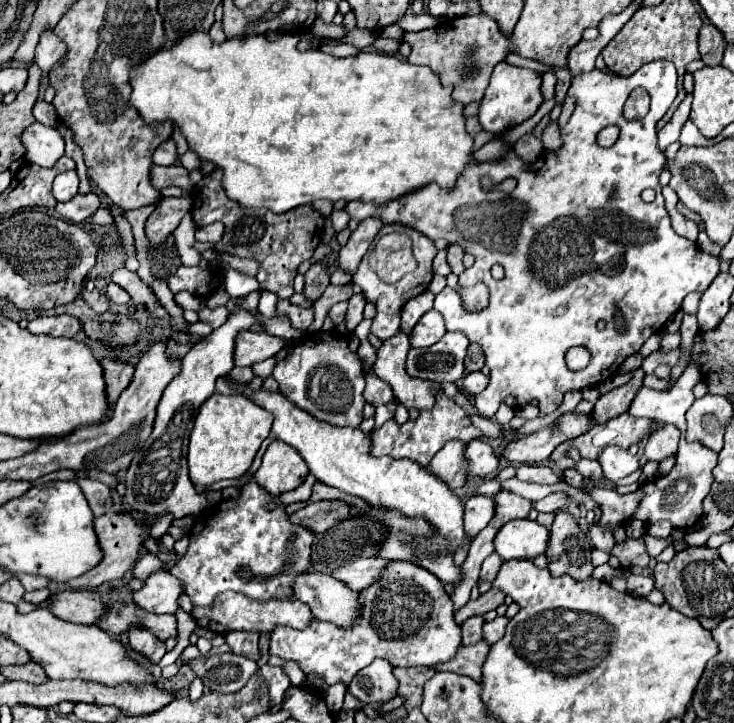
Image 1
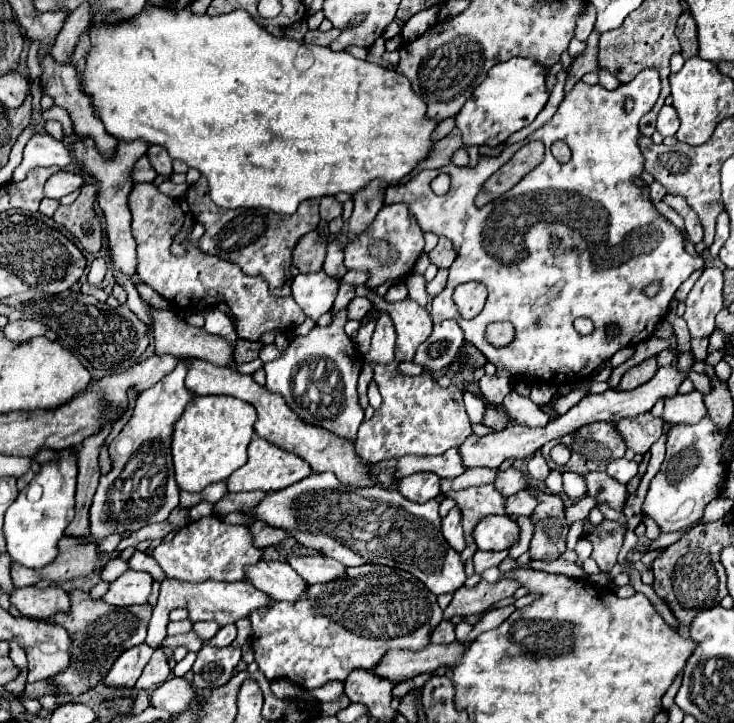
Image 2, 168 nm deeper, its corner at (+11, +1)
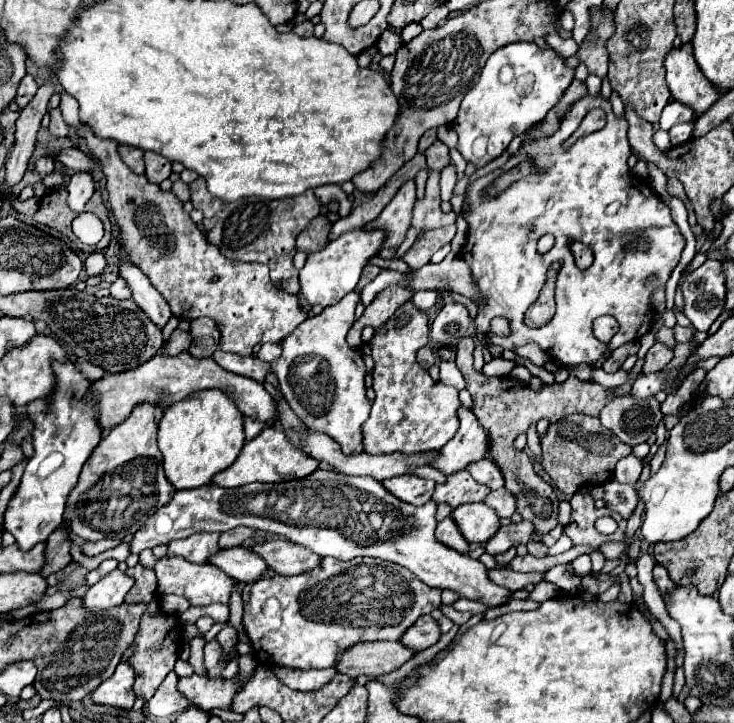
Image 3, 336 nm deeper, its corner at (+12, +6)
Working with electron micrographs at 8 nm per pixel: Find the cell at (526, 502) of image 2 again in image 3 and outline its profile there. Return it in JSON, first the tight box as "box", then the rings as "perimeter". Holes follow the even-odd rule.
{"box":[484,488,516,518],"perimeter":[[[506,488],[490,492],[484,498],[484,504],[494,508],[500,518],[510,518],[516,512],[516,500],[514,500],[514,496],[510,492],[506,492]]]}

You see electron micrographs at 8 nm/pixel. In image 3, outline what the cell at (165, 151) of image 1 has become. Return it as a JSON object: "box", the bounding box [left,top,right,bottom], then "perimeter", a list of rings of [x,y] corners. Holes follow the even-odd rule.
{"box":[144,152,172,184],"perimeter":[[[146,152],[146,154],[144,154],[144,164],[146,164],[144,176],[146,176],[150,182],[156,182],[156,184],[160,184],[162,180],[166,180],[166,178],[170,176],[170,172],[172,172],[170,162],[168,162],[164,156],[154,154],[154,152]]]}

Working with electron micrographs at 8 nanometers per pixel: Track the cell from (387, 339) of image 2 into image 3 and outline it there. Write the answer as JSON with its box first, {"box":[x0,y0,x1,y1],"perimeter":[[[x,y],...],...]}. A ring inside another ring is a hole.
{"box":[346,284,414,349],"perimeter":[[[394,284],[390,288],[384,288],[352,325],[346,337],[347,344],[351,348],[358,349],[362,345],[361,333],[364,327],[372,326],[378,330],[400,308],[400,304],[408,302],[412,296],[414,290],[406,284]]]}

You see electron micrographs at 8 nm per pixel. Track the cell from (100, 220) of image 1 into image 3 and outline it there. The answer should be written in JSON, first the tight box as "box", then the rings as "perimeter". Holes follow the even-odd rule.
{"box":[160,330,192,356],"perimeter":[[[174,330],[174,334],[172,334],[170,342],[168,342],[168,344],[164,344],[164,348],[162,348],[160,352],[164,352],[164,354],[174,354],[174,356],[176,356],[178,352],[184,352],[184,350],[188,350],[190,342],[192,342],[192,336],[190,336],[188,332]]]}

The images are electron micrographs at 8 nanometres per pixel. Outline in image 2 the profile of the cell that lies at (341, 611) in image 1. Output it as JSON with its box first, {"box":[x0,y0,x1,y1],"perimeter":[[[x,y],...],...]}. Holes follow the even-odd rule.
{"box":[247,561,309,601],"perimeter":[[[259,561],[247,567],[247,579],[277,601],[299,601],[309,589],[309,583],[289,563],[277,561]]]}

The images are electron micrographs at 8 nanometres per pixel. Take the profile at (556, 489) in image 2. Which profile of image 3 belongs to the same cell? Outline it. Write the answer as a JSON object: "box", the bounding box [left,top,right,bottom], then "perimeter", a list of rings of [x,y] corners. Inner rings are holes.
{"box":[526,424,540,464],"perimeter":[[[530,424],[526,434],[528,434],[528,448],[534,452],[536,462],[540,464],[540,438],[538,438],[538,432],[536,432],[536,424]]]}

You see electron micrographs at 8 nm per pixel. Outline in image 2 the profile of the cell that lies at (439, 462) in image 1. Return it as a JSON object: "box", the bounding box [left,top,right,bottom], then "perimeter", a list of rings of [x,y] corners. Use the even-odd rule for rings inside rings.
{"box":[399,473,441,503],"perimeter":[[[413,473],[399,481],[399,493],[415,503],[425,503],[441,493],[441,479],[435,473]]]}

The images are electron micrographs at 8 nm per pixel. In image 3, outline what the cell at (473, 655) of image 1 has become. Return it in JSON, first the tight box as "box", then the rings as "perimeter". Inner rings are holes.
{"box":[334,642,414,678],"perimeter":[[[400,642],[354,644],[348,652],[340,652],[340,660],[336,660],[334,670],[352,678],[360,674],[380,676],[400,668],[412,656],[414,652],[404,648]]]}

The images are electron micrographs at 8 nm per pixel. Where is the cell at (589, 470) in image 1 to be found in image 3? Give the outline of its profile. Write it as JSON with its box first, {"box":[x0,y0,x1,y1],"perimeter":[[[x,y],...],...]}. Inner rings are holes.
{"box":[604,478,638,518],"perimeter":[[[614,478],[604,482],[604,500],[608,502],[608,508],[618,512],[622,518],[630,518],[638,506],[638,494],[634,492],[632,486],[624,486],[624,484],[618,484]]]}

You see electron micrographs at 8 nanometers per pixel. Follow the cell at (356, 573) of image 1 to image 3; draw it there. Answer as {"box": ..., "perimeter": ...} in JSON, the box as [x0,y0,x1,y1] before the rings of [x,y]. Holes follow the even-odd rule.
{"box":[252,540,320,576],"perimeter":[[[272,540],[256,544],[252,550],[266,560],[268,568],[284,576],[296,576],[320,564],[320,558],[314,552],[308,552],[308,548],[292,544],[290,540]]]}

